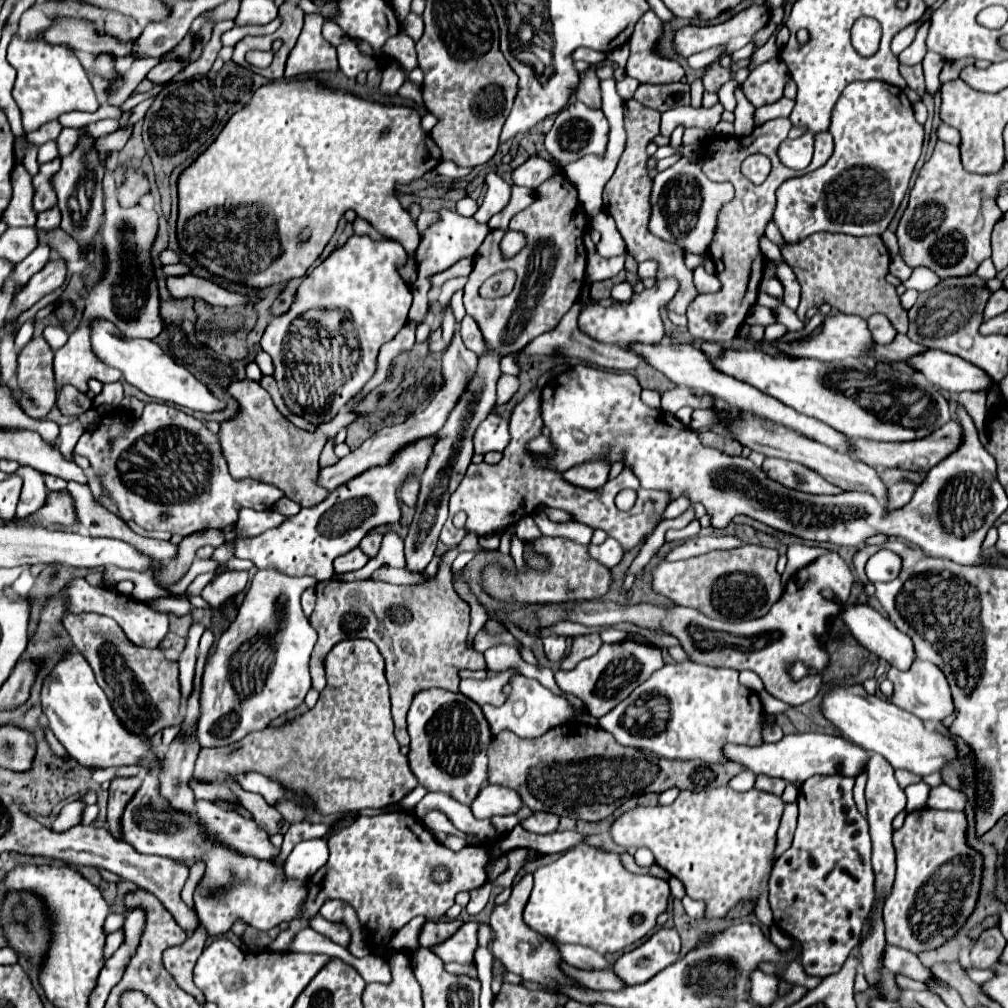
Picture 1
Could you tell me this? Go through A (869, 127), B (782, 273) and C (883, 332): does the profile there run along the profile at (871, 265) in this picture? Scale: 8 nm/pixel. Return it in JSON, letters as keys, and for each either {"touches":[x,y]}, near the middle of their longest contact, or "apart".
{"A":{"touches":[832,232]},"B":{"touches":[796,280]},"C":{"touches":[886,318]}}

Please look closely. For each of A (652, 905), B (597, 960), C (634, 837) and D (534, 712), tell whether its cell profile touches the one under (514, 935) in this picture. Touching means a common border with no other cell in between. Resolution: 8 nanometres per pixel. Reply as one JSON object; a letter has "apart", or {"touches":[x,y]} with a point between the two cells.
{"A":{"touches":[524,909]},"B":{"touches":[557,951]},"C":"apart","D":"apart"}

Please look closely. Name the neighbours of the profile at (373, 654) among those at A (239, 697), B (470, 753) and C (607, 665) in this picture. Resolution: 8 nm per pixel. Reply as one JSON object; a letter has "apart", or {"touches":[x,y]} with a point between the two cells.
{"A":{"touches":[248,733]},"B":{"touches":[412,771]},"C":"apart"}

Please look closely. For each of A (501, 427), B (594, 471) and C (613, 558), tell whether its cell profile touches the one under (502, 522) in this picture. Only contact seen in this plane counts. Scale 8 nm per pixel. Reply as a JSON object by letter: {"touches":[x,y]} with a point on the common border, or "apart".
{"A":{"touches":[509,434]},"B":{"touches":[579,486]},"C":{"touches":[618,542]}}

